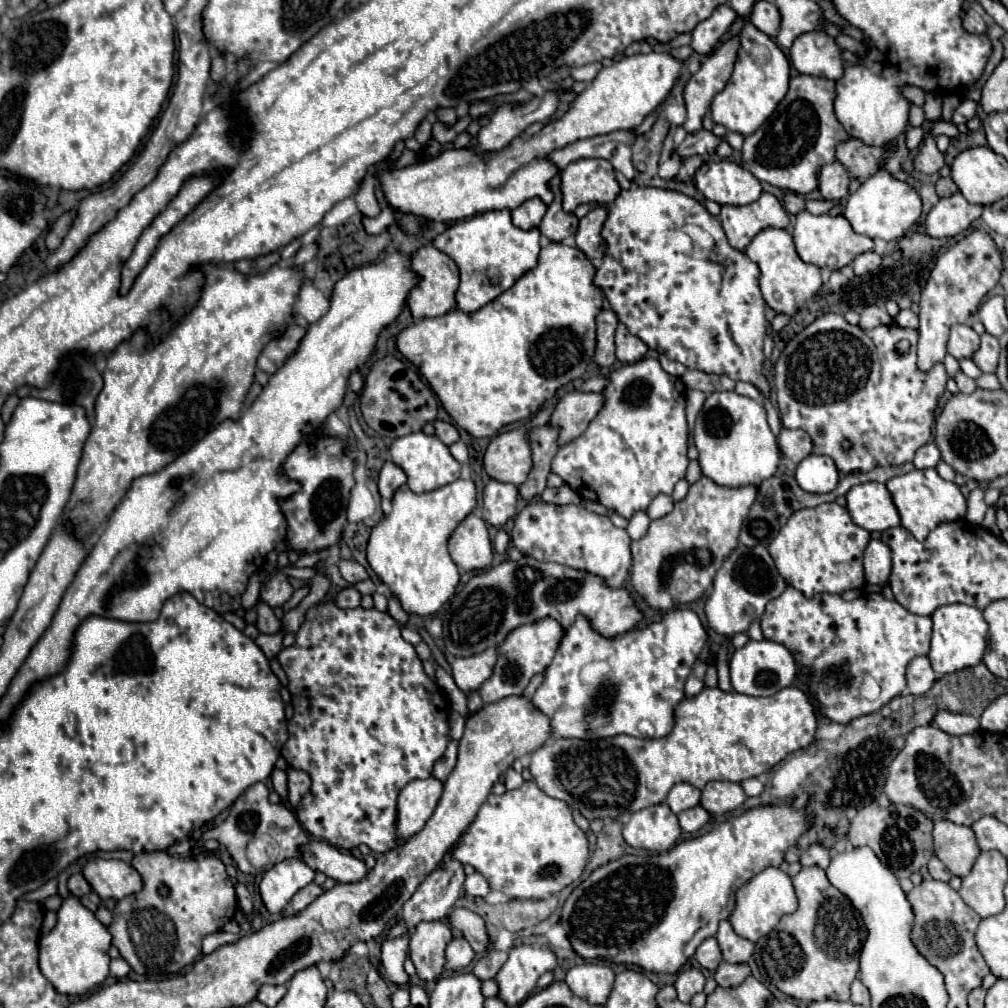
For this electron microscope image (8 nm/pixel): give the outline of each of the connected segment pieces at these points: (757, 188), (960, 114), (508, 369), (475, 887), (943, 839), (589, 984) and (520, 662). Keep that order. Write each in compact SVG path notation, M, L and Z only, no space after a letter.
M706 162L694 174L696 188L720 206L752 204L762 194L762 184L736 162Z
M962 100L962 104L956 108L956 112L952 116L952 122L954 124L966 124L970 118L976 116L976 106L978 104L972 100Z
M550 242L540 250L538 266L526 272L510 290L472 314L452 310L444 316L424 318L404 328L398 334L396 346L428 380L458 426L476 438L494 436L502 426L536 414L542 404L556 396L558 388L586 372L594 358L596 316L604 300L602 292L594 286L594 274L596 268L576 246Z
M466 878L464 890L466 890L466 894L470 894L474 898L484 898L490 892L488 882L484 878Z
M950 820L934 822L934 852L952 872L952 876L968 876L980 848L972 828L958 826Z
M580 964L568 970L566 984L576 996L604 1006L614 984L614 970L602 964Z
M544 618L540 622L534 622L534 624L524 624L516 630L512 630L508 634L508 638L504 640L504 644L498 646L498 662L494 666L494 674L480 688L480 696L482 696L484 704L498 702L506 696L522 694L524 688L528 686L530 678L534 674L544 672L546 666L552 662L562 636L564 636L562 626L552 618Z

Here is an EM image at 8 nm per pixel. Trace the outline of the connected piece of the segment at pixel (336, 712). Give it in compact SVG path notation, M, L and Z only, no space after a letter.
M332 600L322 602L306 612L306 618L304 618L300 630L296 632L296 642L278 654L278 662L282 664L282 668L290 680L288 690L290 690L290 694L294 694L292 696L294 698L294 716L288 722L288 740L282 748L282 756L286 758L290 768L308 772L308 776L312 778L312 792L308 792L296 808L296 816L298 816L300 824L304 826L304 830L308 830L312 836L326 840L332 846L338 846L344 850L352 850L358 844L366 844L376 856L382 856L382 854L402 846L404 840L396 836L396 798L408 782L412 782L416 778L428 778L432 774L434 762L444 754L446 744L449 742L448 712L450 712L450 706L448 706L446 698L440 696L442 690L438 688L438 684L424 672L414 646L404 642L404 638L400 636L400 624L388 612L378 612L374 608L366 610L366 608L358 606L354 610L344 610L344 608L338 608L336 602L332 602Z

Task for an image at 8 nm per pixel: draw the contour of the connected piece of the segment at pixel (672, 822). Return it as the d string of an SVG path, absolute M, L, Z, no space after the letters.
M664 802L634 812L630 822L624 826L624 838L630 846L656 852L672 848L680 834L682 828L678 816Z

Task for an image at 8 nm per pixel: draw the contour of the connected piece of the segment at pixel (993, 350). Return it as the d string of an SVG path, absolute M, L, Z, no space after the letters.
M982 334L982 342L980 342L980 348L974 352L972 360L976 362L976 366L982 370L982 372L990 372L994 374L996 372L996 364L998 364L998 356L1000 356L1000 344L998 344L998 338L990 336L990 334Z

